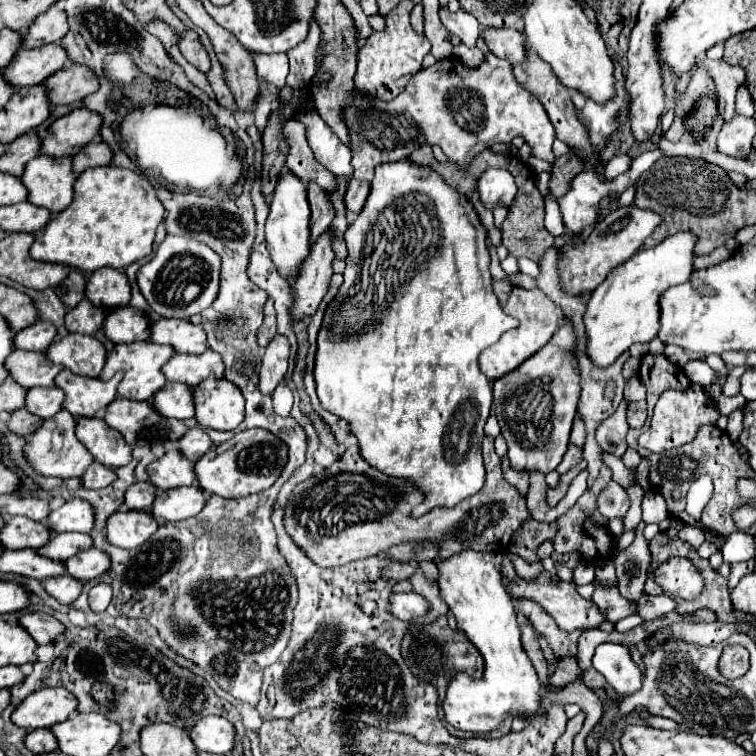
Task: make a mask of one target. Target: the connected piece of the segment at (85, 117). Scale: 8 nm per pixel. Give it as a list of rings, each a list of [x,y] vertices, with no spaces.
[[[73,109],[59,117],[41,139],[41,153],[47,157],[73,157],[81,147],[99,135],[101,117],[89,109]]]

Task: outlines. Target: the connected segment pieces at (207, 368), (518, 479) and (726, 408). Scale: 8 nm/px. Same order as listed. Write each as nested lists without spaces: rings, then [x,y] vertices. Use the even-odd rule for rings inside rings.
[[[205,351],[201,355],[181,355],[175,353],[165,365],[163,365],[163,375],[167,381],[175,383],[185,383],[189,387],[195,387],[207,377],[223,377],[223,363],[221,355],[213,351]]]
[[[507,457],[503,459],[503,475],[505,475],[505,479],[507,479],[521,495],[527,493],[527,489],[529,489],[529,475],[527,475],[527,473],[521,473],[521,471],[513,471]]]
[[[721,395],[721,397],[717,399],[717,407],[719,407],[719,411],[721,411],[723,415],[731,415],[735,409],[741,409],[745,403],[747,403],[747,399],[745,399],[743,395],[735,395],[735,397],[725,397],[725,395]]]

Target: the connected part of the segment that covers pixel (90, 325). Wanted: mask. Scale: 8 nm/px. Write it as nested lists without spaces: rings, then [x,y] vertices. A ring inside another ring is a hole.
[[[83,299],[75,309],[69,309],[65,315],[65,327],[69,333],[95,335],[101,329],[105,319],[105,311],[93,307],[87,299]]]

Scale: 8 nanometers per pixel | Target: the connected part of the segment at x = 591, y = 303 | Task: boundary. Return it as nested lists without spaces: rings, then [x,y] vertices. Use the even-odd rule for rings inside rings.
[[[677,233],[655,245],[653,249],[641,249],[631,259],[613,269],[607,279],[591,293],[583,315],[585,323],[585,355],[589,355],[595,367],[611,367],[617,357],[633,343],[645,343],[657,337],[659,331],[659,307],[657,299],[661,291],[685,283],[693,273],[693,247],[691,233]]]

